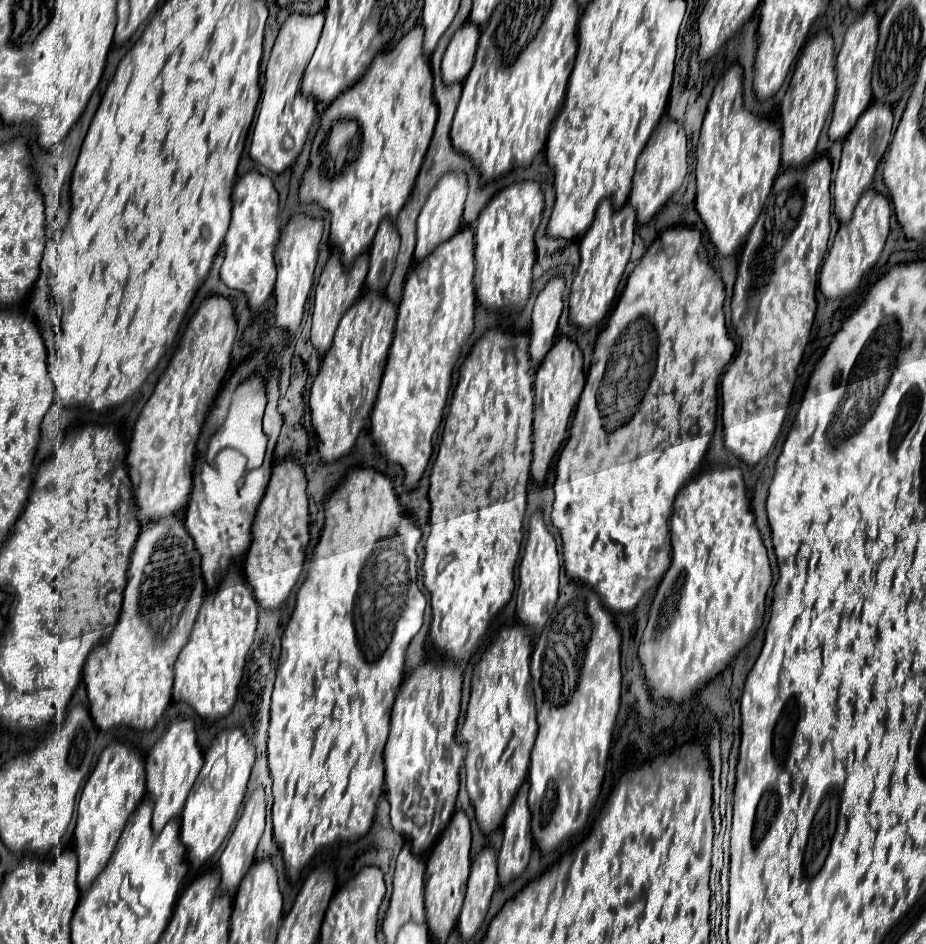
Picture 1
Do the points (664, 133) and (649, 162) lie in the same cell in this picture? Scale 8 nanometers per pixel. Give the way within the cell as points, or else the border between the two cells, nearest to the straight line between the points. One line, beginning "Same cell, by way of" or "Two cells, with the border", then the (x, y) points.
Same cell, by way of (659, 144)

